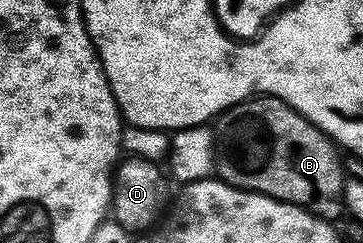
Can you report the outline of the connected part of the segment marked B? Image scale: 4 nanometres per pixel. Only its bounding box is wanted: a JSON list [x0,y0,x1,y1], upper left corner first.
[214,96,346,220]

